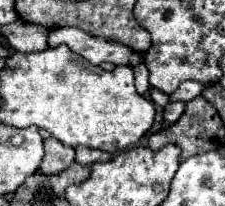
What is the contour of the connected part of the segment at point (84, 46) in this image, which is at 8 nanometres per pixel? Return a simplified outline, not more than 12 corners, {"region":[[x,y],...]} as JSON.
{"region":[[55,28],[49,46],[67,44],[89,64],[137,66],[141,54],[79,28]]}

